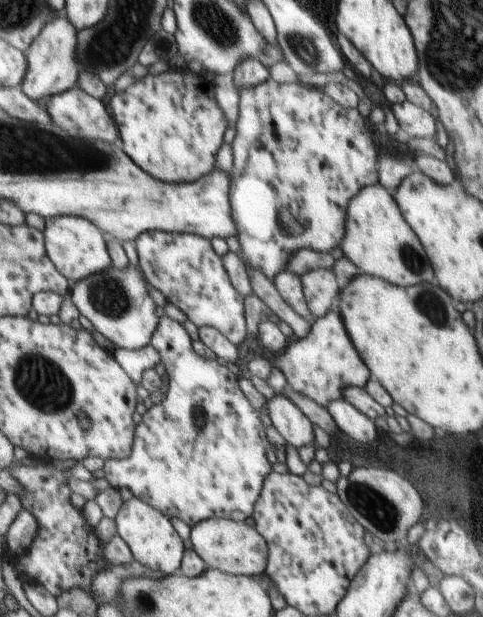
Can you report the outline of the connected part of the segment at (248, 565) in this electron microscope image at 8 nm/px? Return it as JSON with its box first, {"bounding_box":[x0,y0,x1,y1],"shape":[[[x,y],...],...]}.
{"bounding_box":[191,517,269,580],"shape":[[[223,517],[204,520],[191,528],[191,542],[192,549],[204,560],[208,569],[261,580],[265,575],[269,546],[257,528],[257,521],[234,521]]]}

